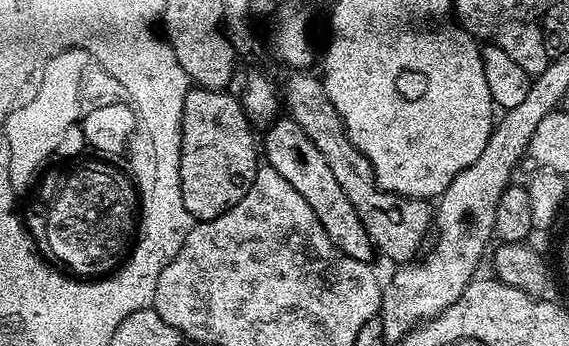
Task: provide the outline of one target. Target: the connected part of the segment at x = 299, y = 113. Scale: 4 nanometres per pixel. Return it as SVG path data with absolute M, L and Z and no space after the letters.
M308 71L293 72L292 78L282 85L282 97L286 102L287 116L296 121L298 127L302 127L302 131L306 131L306 135L310 135L314 147L318 147L318 151L322 151L322 155L326 158L326 163L330 163L330 171L334 171L334 179L338 179L338 184L346 194L346 199L350 199L350 203L354 203L354 211L358 211L358 219L362 219L362 227L366 227L373 246L379 252L381 249L390 260L396 261L395 263L407 263L413 260L417 256L416 248L419 247L420 240L427 233L429 236L430 233L429 202L419 197L404 197L400 193L391 193L376 182L372 164L368 162L366 155L362 155L362 151L358 151L358 147L352 143L348 128L344 126L344 121L338 115L334 103L330 103L330 95L326 95L323 80L319 76L311 77L310 74L311 72Z

